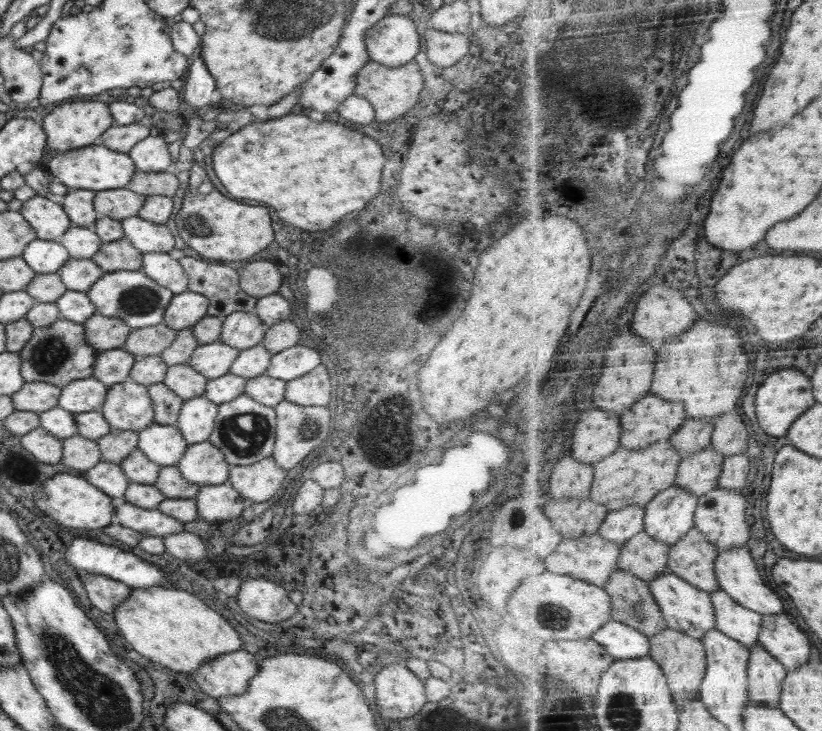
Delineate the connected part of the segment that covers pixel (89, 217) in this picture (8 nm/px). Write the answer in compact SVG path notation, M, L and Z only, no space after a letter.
M71 189L64 195L64 212L68 215L72 224L79 227L86 227L94 231L94 223L99 214L95 211L93 200L95 191L86 191L80 189Z

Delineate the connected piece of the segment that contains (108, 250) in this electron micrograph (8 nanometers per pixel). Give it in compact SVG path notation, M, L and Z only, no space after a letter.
M126 237L108 243L101 243L92 260L105 272L117 270L140 271L143 253L132 246Z

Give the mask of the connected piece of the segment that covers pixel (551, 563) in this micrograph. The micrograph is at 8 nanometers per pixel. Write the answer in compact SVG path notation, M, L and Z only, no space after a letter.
M599 532L592 536L582 536L574 540L563 540L558 546L558 550L550 555L546 560L550 572L562 572L562 574L572 574L582 580L590 581L592 584L604 587L612 578L613 574L621 568L620 558L623 547L613 540L608 540Z

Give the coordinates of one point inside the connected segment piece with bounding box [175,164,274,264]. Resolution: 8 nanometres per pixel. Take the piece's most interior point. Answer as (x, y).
(234, 232)

